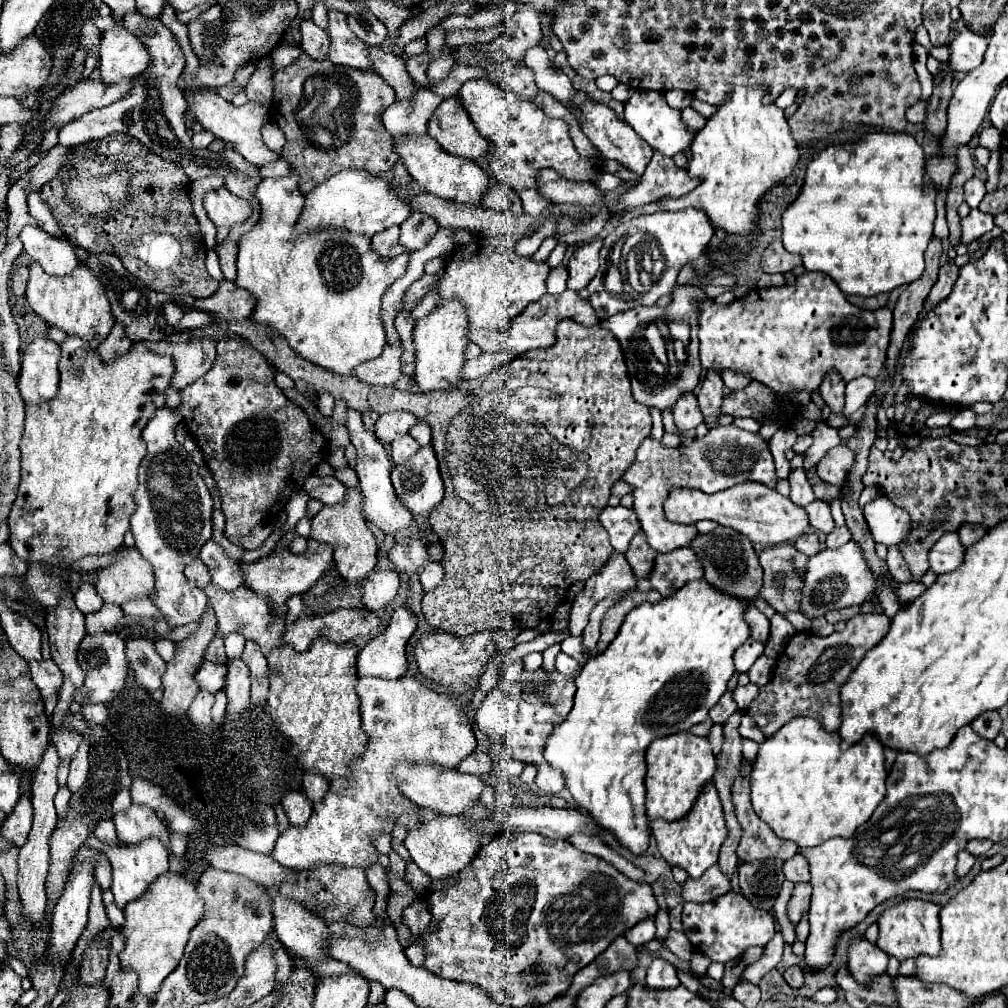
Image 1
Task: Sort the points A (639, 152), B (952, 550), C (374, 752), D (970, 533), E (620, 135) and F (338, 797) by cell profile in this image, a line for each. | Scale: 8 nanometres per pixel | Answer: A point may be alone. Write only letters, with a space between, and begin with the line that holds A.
A E
B
C F
D

